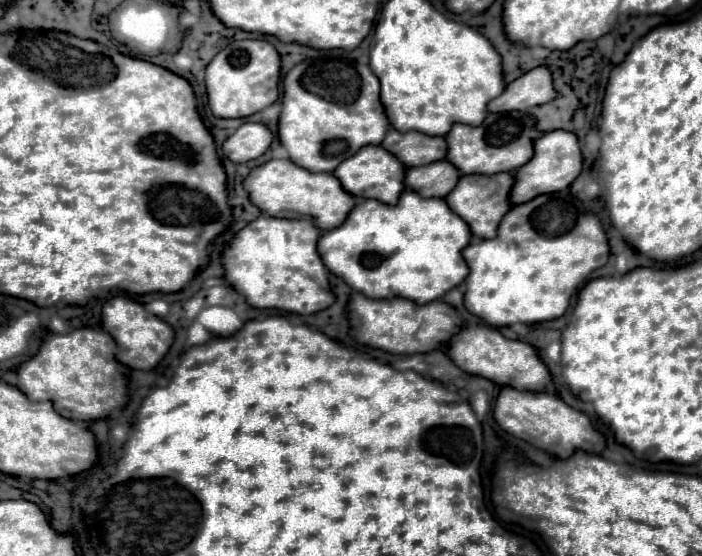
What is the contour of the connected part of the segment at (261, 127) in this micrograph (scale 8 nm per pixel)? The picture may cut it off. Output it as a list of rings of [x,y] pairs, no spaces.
[[[243,123],[225,143],[223,153],[235,163],[247,163],[261,157],[273,141],[273,133],[265,123]]]

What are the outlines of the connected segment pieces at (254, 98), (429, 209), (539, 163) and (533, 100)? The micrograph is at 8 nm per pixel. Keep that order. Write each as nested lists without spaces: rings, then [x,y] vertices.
[[[259,39],[233,41],[205,69],[205,83],[209,95],[209,107],[217,117],[249,117],[279,99],[281,55],[273,43]]]
[[[403,191],[397,205],[387,205],[377,199],[359,199],[345,223],[333,231],[325,231],[319,239],[319,255],[333,275],[341,277],[351,289],[361,291],[371,299],[411,299],[419,305],[441,299],[447,291],[463,283],[469,267],[461,251],[471,241],[471,229],[449,209],[445,199],[425,199],[419,193]]]
[[[569,131],[543,133],[543,137],[535,141],[533,161],[525,163],[515,173],[517,185],[513,185],[513,205],[531,201],[533,197],[539,197],[543,193],[557,193],[557,191],[569,189],[569,185],[579,177],[581,171],[583,171],[583,153],[581,153],[577,135]]]
[[[541,65],[527,73],[523,73],[519,79],[511,81],[507,89],[489,101],[487,109],[491,113],[499,111],[527,111],[529,107],[549,103],[557,99],[557,91],[553,85],[553,73],[549,67]]]

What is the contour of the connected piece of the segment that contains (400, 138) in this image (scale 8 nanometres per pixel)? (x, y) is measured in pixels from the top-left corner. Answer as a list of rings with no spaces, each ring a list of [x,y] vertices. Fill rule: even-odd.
[[[391,131],[381,143],[387,151],[393,151],[407,167],[419,167],[429,165],[433,161],[441,161],[447,155],[447,141],[445,137],[433,137],[417,131],[399,133]]]

